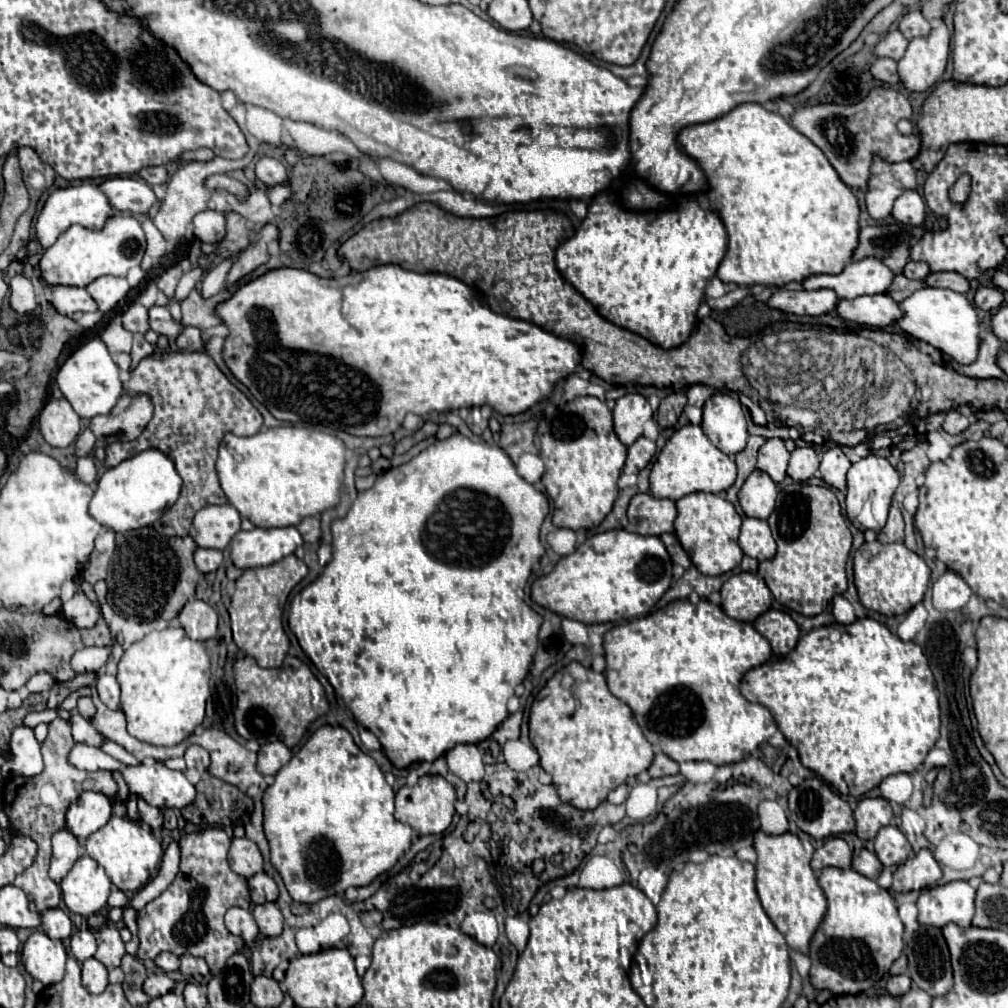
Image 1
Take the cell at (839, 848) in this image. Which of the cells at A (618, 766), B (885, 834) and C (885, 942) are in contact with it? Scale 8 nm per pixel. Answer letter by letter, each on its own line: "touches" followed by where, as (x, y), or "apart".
A: apart
B: apart
C: touches (833, 867)

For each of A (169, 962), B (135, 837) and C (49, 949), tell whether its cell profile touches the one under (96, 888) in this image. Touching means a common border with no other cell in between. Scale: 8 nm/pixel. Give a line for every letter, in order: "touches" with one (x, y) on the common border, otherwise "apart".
A: apart
B: touches (102, 867)
C: apart

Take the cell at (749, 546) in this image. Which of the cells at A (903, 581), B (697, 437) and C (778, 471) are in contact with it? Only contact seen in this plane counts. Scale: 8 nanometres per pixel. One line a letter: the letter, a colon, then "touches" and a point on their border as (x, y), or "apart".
A: apart
B: apart
C: apart

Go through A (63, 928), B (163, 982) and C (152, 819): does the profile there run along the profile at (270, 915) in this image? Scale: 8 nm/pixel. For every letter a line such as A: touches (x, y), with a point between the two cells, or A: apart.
A: apart
B: apart
C: apart

